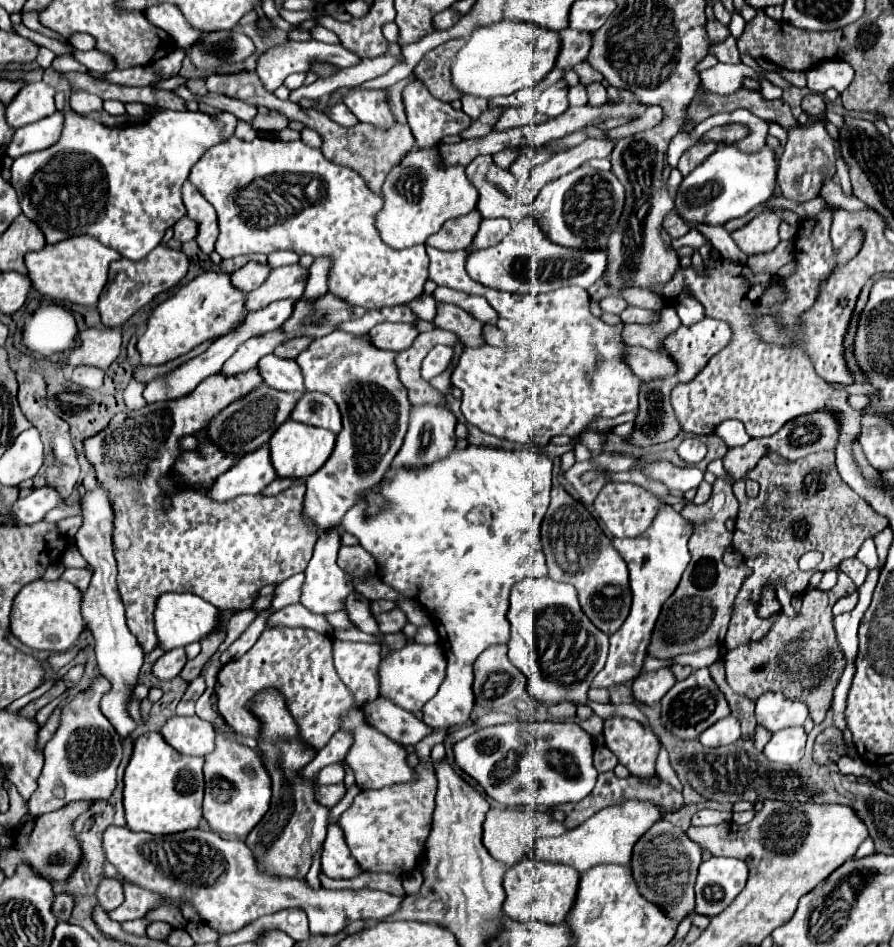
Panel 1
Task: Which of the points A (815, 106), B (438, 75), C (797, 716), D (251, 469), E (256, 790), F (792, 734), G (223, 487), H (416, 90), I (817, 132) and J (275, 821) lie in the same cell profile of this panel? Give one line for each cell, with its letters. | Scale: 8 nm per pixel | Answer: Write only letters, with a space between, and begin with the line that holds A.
A
B
C
D G
E
F
H
I
J

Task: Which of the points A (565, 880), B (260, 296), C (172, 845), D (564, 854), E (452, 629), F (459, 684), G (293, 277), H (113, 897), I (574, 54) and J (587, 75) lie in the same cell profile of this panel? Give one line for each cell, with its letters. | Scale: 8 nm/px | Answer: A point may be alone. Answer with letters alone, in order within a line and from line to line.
A
B G
C
D
E F
H
I
J

